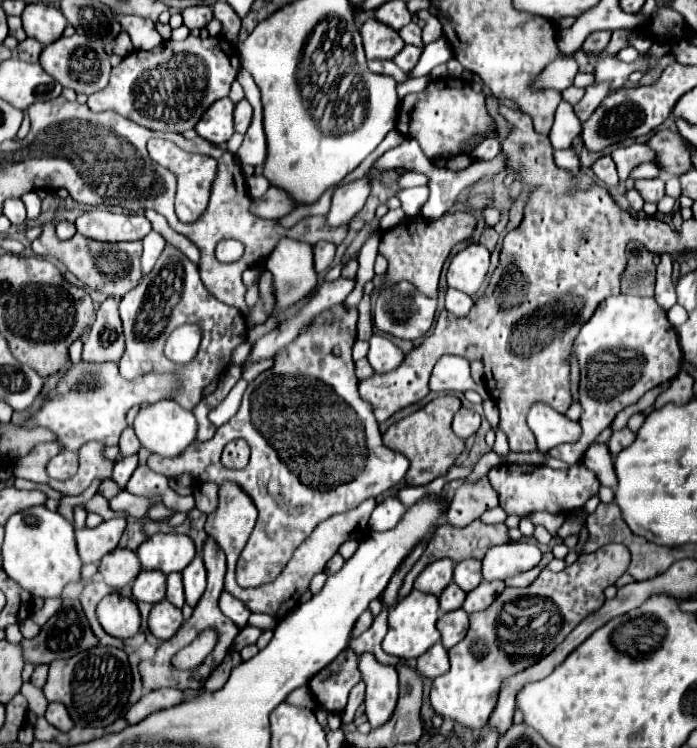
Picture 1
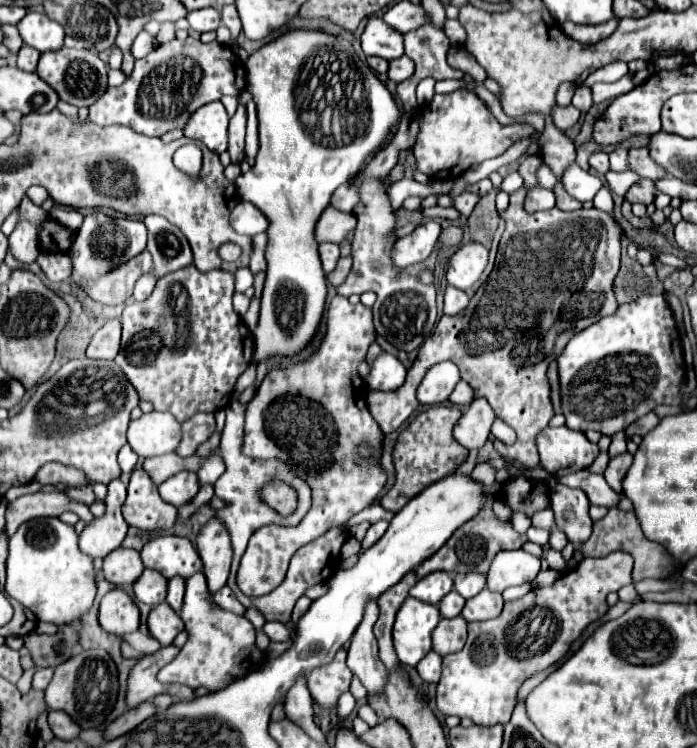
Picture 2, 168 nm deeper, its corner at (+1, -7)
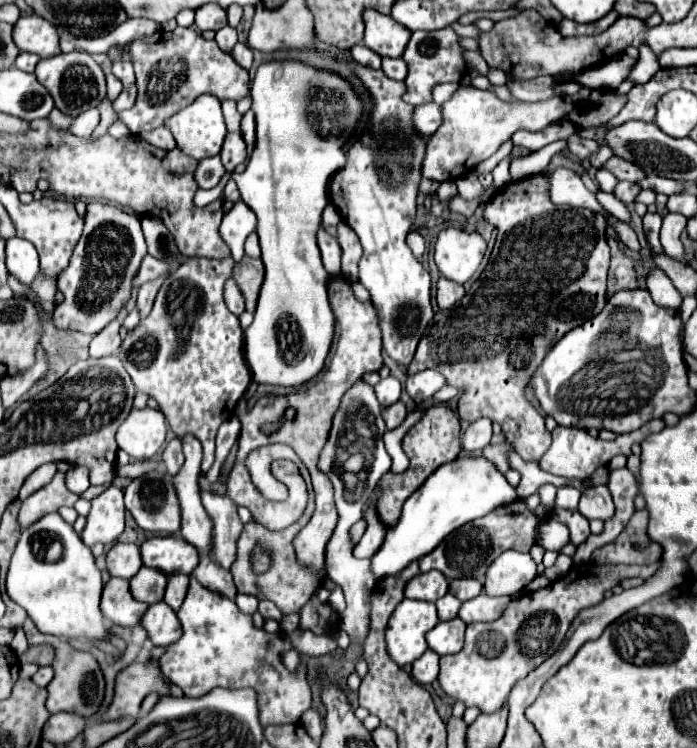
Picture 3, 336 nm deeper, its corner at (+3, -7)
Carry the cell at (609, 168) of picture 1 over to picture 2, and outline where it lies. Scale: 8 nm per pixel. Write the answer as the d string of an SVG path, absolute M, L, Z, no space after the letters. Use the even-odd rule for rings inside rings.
M596 150L592 156L590 156L590 166L598 172L598 174L606 174L610 170L608 166L608 154L602 152L602 150Z

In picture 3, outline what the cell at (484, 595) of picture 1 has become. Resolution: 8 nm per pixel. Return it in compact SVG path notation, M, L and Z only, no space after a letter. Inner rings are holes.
M480 594L480 596L468 600L466 604L462 604L458 618L462 618L466 624L470 624L470 622L492 622L492 620L502 616L508 602L510 602L510 596L492 598L488 594Z

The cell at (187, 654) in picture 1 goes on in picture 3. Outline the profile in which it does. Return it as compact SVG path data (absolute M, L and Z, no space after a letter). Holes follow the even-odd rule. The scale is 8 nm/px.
M190 576L186 600L184 600L182 608L178 610L178 618L182 622L184 634L178 642L174 642L166 648L166 654L160 658L160 668L162 668L162 674L172 684L182 688L182 692L186 696L198 698L202 694L208 694L216 686L222 686L222 688L246 688L246 686L250 686L250 688L258 690L258 698L260 698L258 708L260 708L260 724L262 726L294 724L310 708L312 698L310 698L310 686L306 682L306 660L304 660L304 656L302 656L302 664L300 664L296 674L290 674L280 660L280 652L292 648L286 634L274 636L274 634L268 634L264 630L254 628L252 616L242 614L234 602L230 602L228 598L222 598L220 594L216 594L212 590L206 590L192 576Z

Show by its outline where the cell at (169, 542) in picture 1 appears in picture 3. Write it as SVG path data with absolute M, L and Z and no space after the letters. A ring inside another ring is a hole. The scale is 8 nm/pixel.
M180 536L150 538L140 546L142 562L164 574L192 574L198 566L198 550Z

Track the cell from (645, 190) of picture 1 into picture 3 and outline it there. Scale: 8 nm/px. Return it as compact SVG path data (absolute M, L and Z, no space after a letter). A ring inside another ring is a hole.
M618 182L618 186L616 186L616 190L614 190L614 196L618 198L618 200L622 200L624 204L634 204L634 200L636 200L636 196L640 194L640 186L638 184L634 184L634 182Z

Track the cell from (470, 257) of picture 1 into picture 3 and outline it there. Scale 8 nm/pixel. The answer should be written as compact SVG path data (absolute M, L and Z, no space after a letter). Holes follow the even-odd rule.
M446 228L438 234L434 260L444 278L464 284L478 270L484 252L486 240L480 234Z

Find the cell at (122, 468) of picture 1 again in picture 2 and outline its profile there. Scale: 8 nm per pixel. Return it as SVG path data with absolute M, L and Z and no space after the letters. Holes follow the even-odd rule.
M112 480L108 484L108 496L104 498L106 512L100 518L94 518L80 534L80 550L92 558L104 558L116 550L128 530L128 524L122 518L122 504L126 500L126 484Z

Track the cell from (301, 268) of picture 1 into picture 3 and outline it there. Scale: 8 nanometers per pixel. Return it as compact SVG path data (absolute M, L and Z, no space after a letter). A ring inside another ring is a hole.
M282 60L282 62L260 64L254 78L252 78L252 84L250 84L250 96L252 96L252 110L256 114L256 148L254 148L254 152L252 152L248 164L246 164L246 170L240 176L232 174L232 178L238 184L238 190L240 190L240 196L242 196L244 204L250 206L254 210L256 218L258 218L258 236L260 236L262 262L264 262L264 268L266 268L266 276L264 276L264 284L262 284L262 290L260 290L258 306L256 306L256 312L254 312L254 322L244 332L244 354L246 354L246 362L252 370L254 382L274 384L274 386L294 386L296 388L296 386L308 382L310 378L314 378L322 370L326 354L328 354L330 344L332 344L332 336L334 336L334 314L332 314L332 308L328 304L328 288L326 288L328 274L326 274L326 270L322 266L322 260L320 260L320 250L318 250L318 244L316 244L316 232L320 228L322 210L330 202L328 200L328 184L330 184L332 176L346 166L346 146L350 142L354 142L356 136L358 136L358 124L362 120L362 114L364 114L364 102L362 102L360 94L354 90L354 86L344 76L340 76L336 72L330 72L330 70L312 68L312 66L308 66L304 62L298 62L298 60Z

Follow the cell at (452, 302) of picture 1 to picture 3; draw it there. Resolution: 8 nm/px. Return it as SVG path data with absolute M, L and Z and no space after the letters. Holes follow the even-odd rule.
M440 278L438 280L438 294L436 294L436 300L438 300L438 306L440 310L450 310L456 306L456 302L462 300L464 296L464 288L456 282L450 282L446 278Z

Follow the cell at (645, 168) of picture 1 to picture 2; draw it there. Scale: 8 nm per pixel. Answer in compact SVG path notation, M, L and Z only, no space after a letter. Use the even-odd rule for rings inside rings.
M608 170L608 174L604 174L604 178L606 178L608 188L610 188L614 194L618 194L618 196L624 196L626 190L628 190L634 182L640 180L640 176L638 176L636 172L632 172L632 170L626 170L626 172L612 172L612 170Z

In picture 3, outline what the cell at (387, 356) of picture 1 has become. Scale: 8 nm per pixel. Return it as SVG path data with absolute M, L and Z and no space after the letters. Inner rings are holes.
M390 374L388 378L382 378L382 380L374 386L376 398L378 398L378 402L380 402L382 406L394 404L394 402L400 398L400 390L402 390L402 386L400 386L398 378L394 378L392 374Z

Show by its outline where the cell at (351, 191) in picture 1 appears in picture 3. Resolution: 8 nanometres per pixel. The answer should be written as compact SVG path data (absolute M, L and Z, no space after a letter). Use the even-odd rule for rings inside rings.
M430 102L430 104L422 104L422 106L416 106L414 108L414 114L412 114L412 126L414 126L414 132L424 140L428 138L430 134L434 134L434 130L438 130L442 122L442 114L440 114L440 106Z

